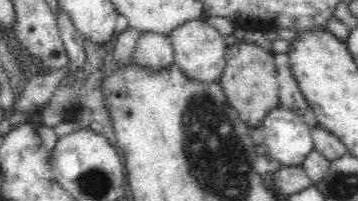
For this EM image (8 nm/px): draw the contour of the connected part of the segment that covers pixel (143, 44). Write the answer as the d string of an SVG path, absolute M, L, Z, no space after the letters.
M144 32L136 43L132 60L148 68L168 68L174 62L171 37L156 32Z

